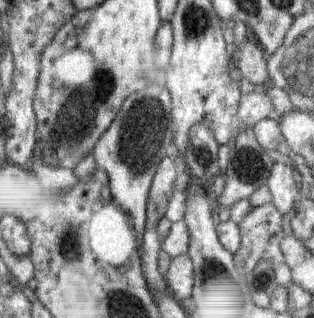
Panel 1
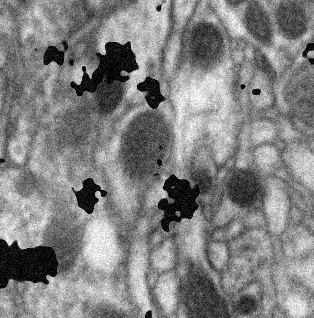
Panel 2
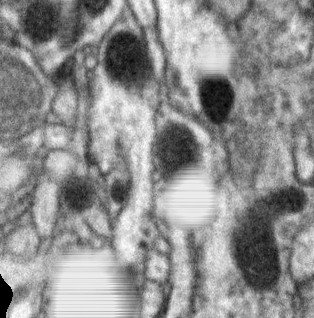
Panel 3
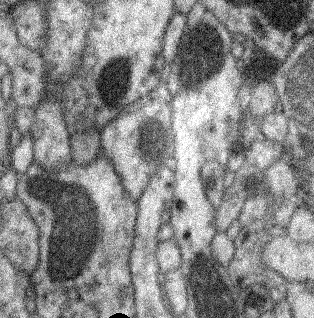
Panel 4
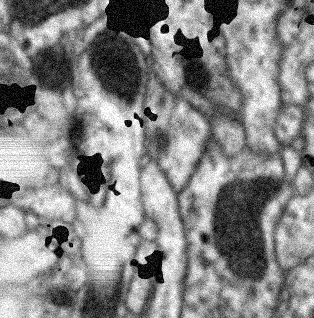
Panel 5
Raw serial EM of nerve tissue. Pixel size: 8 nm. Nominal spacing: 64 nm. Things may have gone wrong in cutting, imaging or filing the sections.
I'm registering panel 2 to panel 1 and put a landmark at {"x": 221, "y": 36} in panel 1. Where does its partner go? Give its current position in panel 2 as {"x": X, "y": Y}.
{"x": 230, "y": 57}

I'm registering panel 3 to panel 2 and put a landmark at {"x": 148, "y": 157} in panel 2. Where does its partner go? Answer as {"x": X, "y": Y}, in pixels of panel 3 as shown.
{"x": 175, "y": 167}

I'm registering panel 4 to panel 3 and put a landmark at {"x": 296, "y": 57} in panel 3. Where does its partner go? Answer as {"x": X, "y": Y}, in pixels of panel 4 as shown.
{"x": 33, "y": 45}

